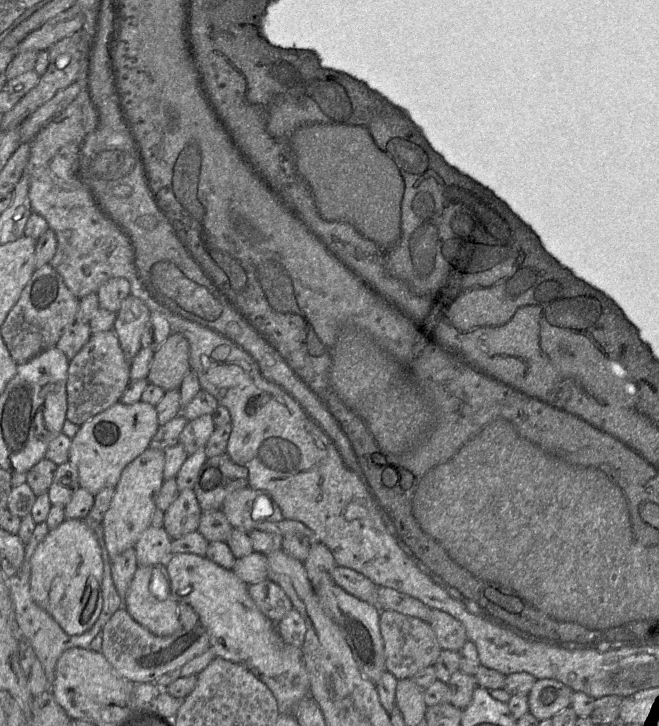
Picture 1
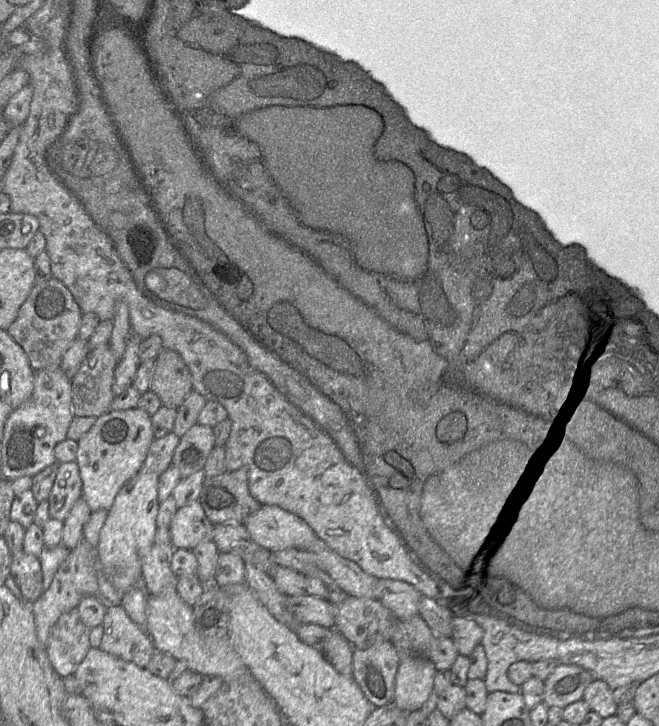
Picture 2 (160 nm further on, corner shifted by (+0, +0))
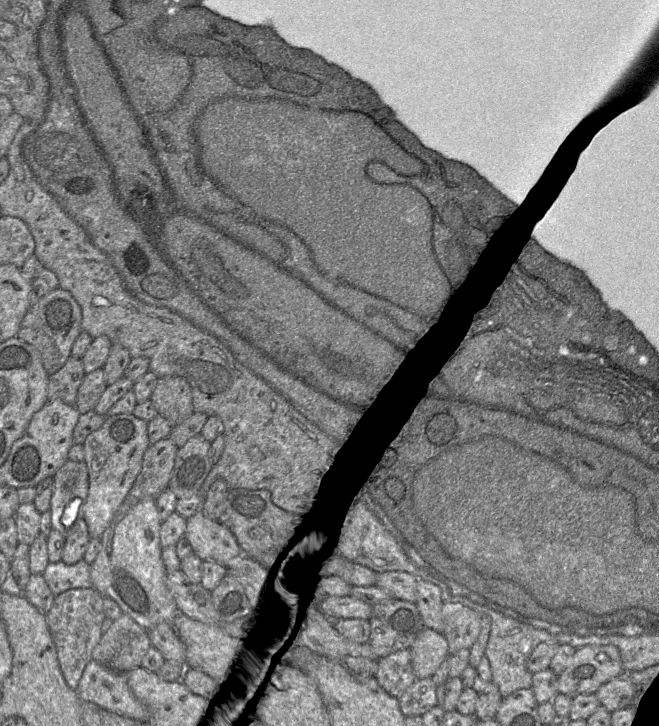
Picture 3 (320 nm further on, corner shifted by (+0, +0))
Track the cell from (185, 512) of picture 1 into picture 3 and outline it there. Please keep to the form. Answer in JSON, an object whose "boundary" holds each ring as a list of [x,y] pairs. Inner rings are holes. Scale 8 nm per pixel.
{"boundary":[[[199,510],[186,520],[184,537],[191,545],[192,553],[202,561],[215,562],[227,568],[227,564],[243,555],[233,533],[221,524],[208,518]]]}

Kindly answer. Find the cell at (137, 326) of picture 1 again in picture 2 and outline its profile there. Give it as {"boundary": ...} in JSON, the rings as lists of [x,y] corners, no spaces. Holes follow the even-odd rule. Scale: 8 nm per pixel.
{"boundary":[[[132,333],[127,341],[125,352],[118,361],[114,371],[114,380],[112,385],[114,397],[119,396],[127,390],[127,388],[133,386],[137,369],[141,363],[139,357],[140,343],[141,339]]]}

